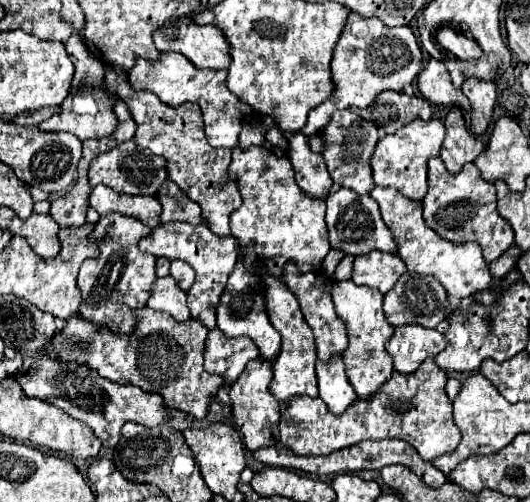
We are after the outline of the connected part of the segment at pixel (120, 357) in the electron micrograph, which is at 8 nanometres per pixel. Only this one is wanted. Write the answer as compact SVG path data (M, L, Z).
M143 307L137 311L137 329L129 337L117 337L109 329L97 329L81 317L69 319L65 331L55 333L49 341L53 357L61 361L87 363L101 377L115 383L133 383L149 393L159 393L167 409L183 411L195 419L203 419L209 405L221 389L221 377L207 373L203 367L203 349L209 329L197 319L175 321L167 313Z

